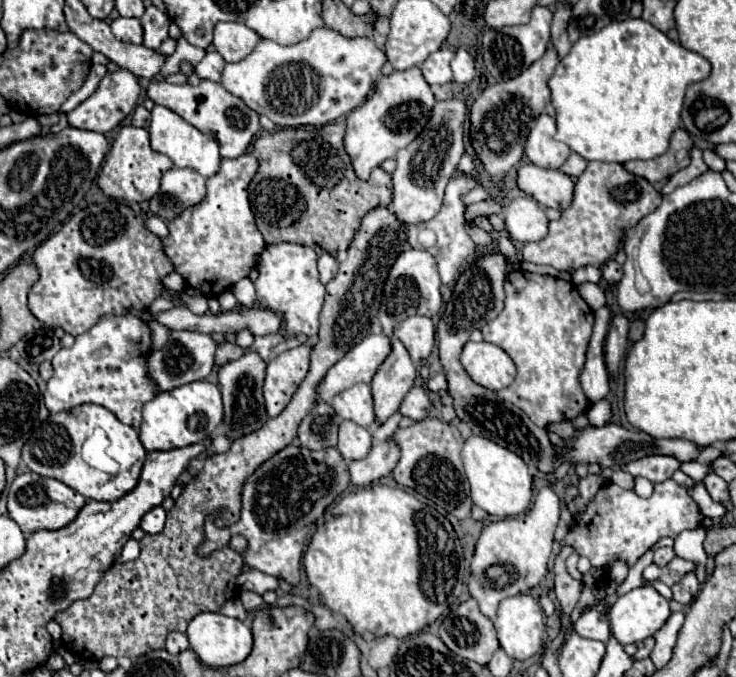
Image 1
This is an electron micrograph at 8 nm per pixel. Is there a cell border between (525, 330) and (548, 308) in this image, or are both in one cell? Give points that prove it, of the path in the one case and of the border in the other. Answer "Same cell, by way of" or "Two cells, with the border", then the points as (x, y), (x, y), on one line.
Same cell, by way of (541, 320)

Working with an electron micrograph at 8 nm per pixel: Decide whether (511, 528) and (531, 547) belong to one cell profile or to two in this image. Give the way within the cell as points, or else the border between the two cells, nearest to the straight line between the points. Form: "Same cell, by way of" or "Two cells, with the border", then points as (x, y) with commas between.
Same cell, by way of (521, 537)

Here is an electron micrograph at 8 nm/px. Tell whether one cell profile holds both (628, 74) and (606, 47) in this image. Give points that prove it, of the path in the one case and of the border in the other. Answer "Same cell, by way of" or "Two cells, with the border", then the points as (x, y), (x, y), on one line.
Same cell, by way of (609, 66)

